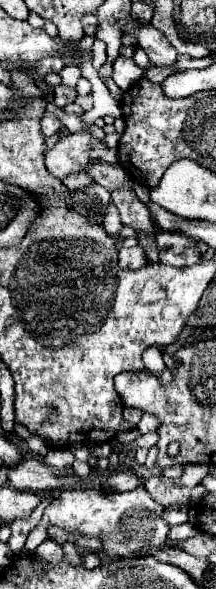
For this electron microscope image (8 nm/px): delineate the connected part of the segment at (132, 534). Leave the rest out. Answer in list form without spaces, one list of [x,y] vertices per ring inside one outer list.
[[[140,486],[136,490],[130,490],[130,492],[112,492],[112,490],[64,490],[58,498],[54,498],[54,502],[46,508],[44,516],[42,516],[42,522],[40,526],[36,526],[30,534],[28,534],[28,540],[24,548],[28,548],[30,552],[34,552],[34,548],[42,542],[42,530],[46,530],[46,526],[54,524],[54,526],[60,526],[64,528],[68,534],[74,534],[74,532],[80,532],[84,538],[98,538],[102,542],[102,554],[106,554],[108,558],[116,556],[116,558],[122,558],[122,556],[132,556],[132,554],[140,554],[142,548],[144,548],[144,542],[142,540],[164,540],[162,544],[166,544],[168,540],[168,532],[170,532],[170,524],[162,518],[162,512],[164,508],[150,498],[150,494]]]

